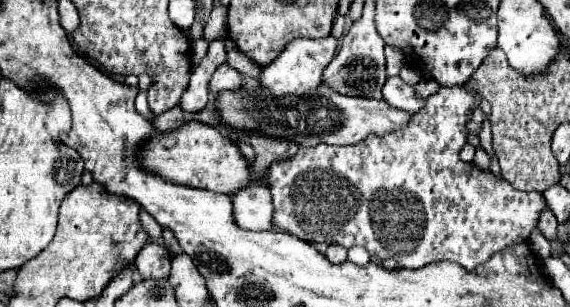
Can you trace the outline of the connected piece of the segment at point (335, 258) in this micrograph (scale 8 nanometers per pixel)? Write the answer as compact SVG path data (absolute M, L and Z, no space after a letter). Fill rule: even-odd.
M330 245L330 247L326 249L326 257L328 257L328 261L332 261L332 263L342 263L342 261L346 261L346 249L340 247L340 245Z

